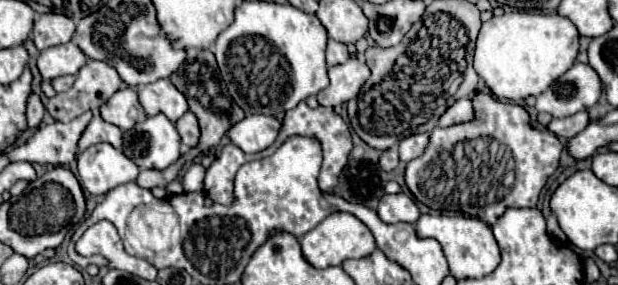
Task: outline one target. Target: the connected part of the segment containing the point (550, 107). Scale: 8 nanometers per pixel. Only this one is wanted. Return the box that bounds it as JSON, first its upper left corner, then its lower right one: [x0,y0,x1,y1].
[535,62,601,118]

